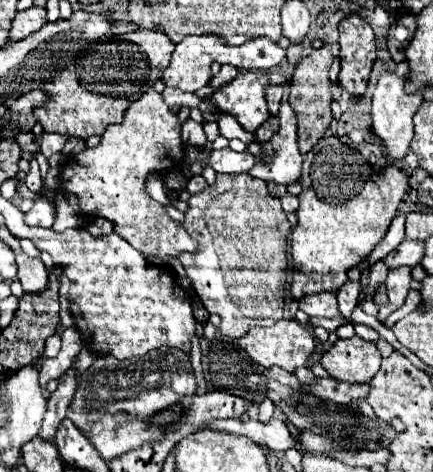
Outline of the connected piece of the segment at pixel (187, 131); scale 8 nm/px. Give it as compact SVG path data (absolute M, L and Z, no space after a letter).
M186 119L182 123L182 141L186 145L196 145L196 147L206 147L206 135L202 129L202 123L196 123L192 119Z

